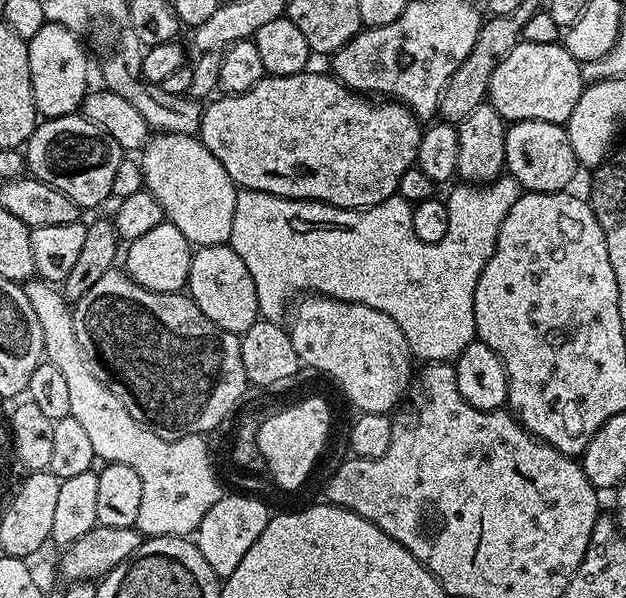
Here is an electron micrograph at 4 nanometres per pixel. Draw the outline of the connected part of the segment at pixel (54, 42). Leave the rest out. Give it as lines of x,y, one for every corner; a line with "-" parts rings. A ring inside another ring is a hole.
45,23
36,33
36,37
28,40
28,73
32,81
32,101
36,105
39,116
42,119
55,119
65,115
73,115
81,108
84,97
88,94
90,83
90,59
86,56
86,47
82,43
78,32
69,31
64,25

